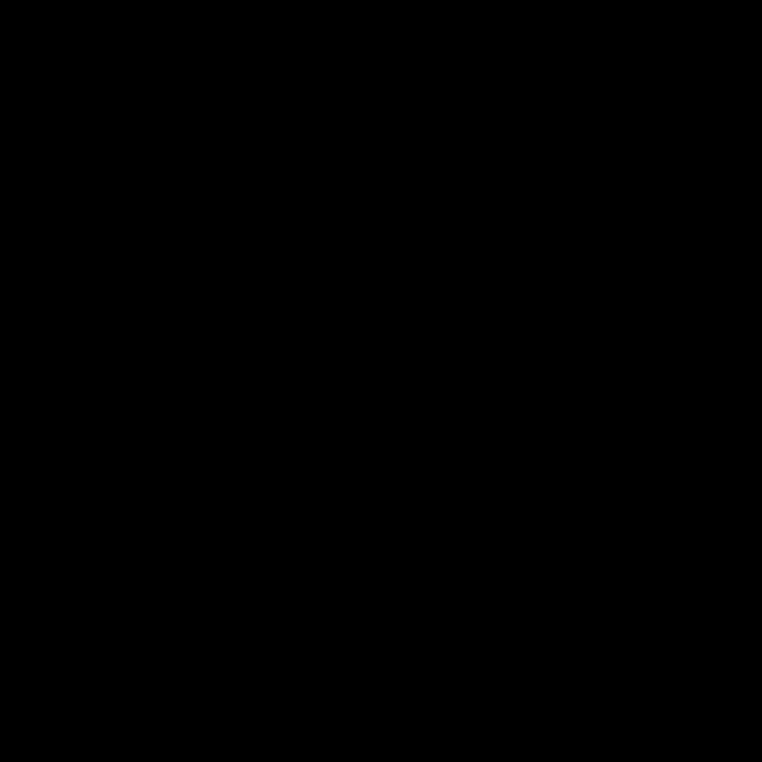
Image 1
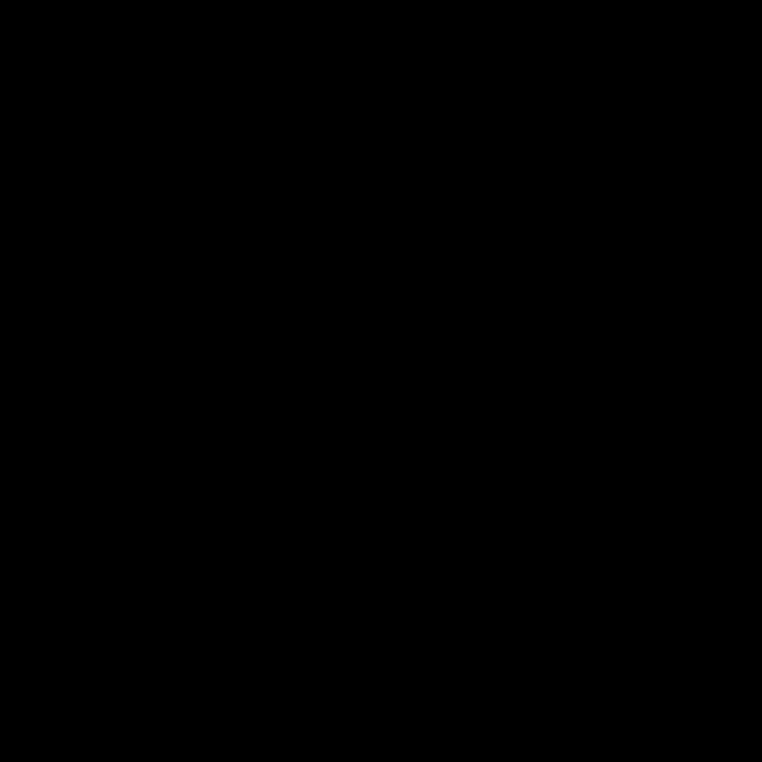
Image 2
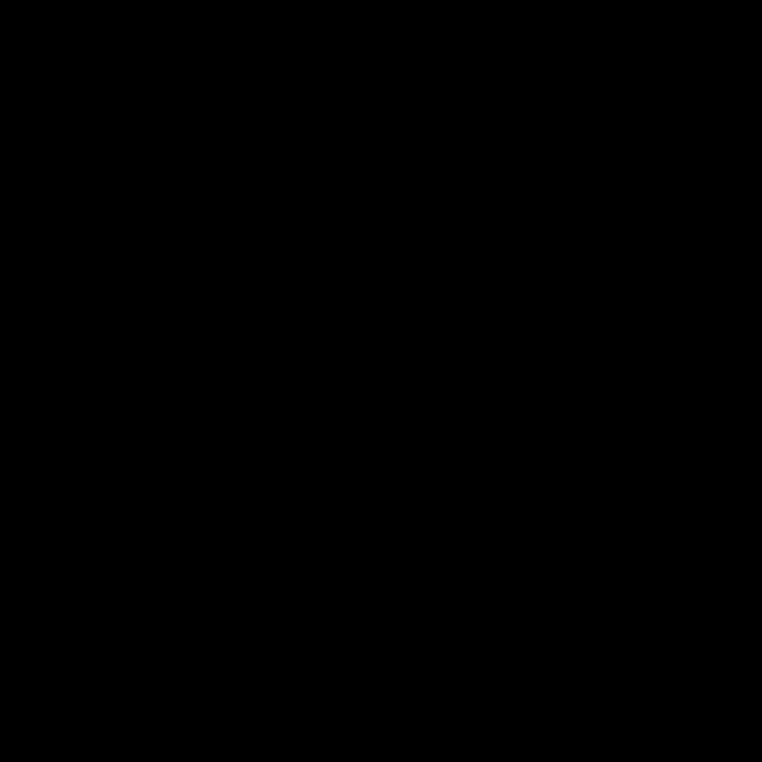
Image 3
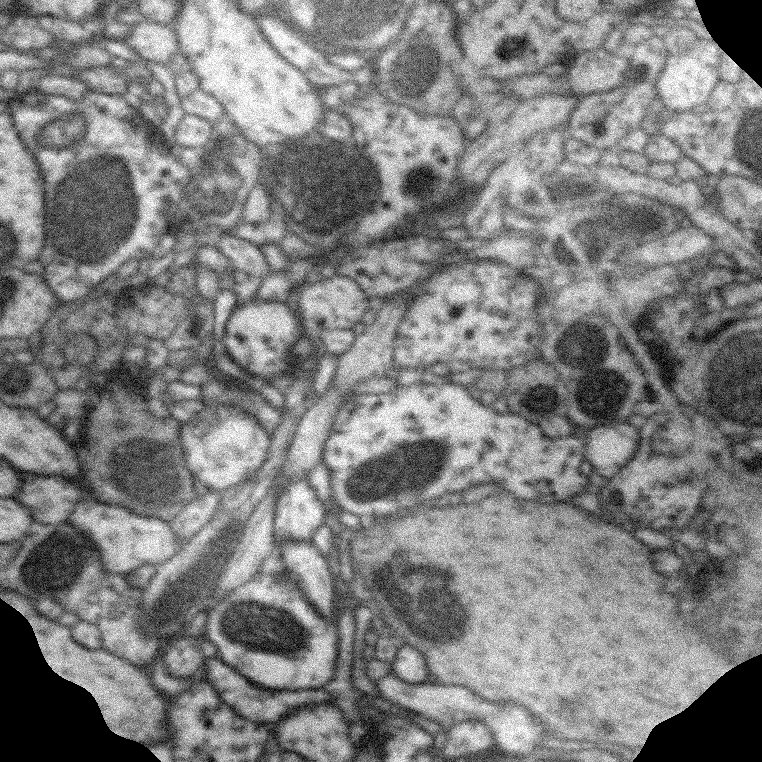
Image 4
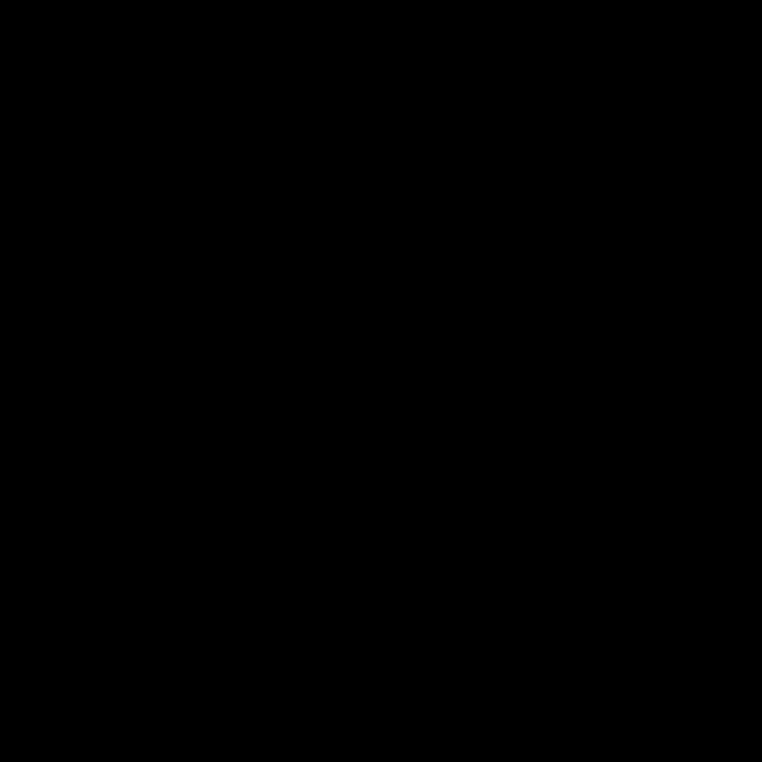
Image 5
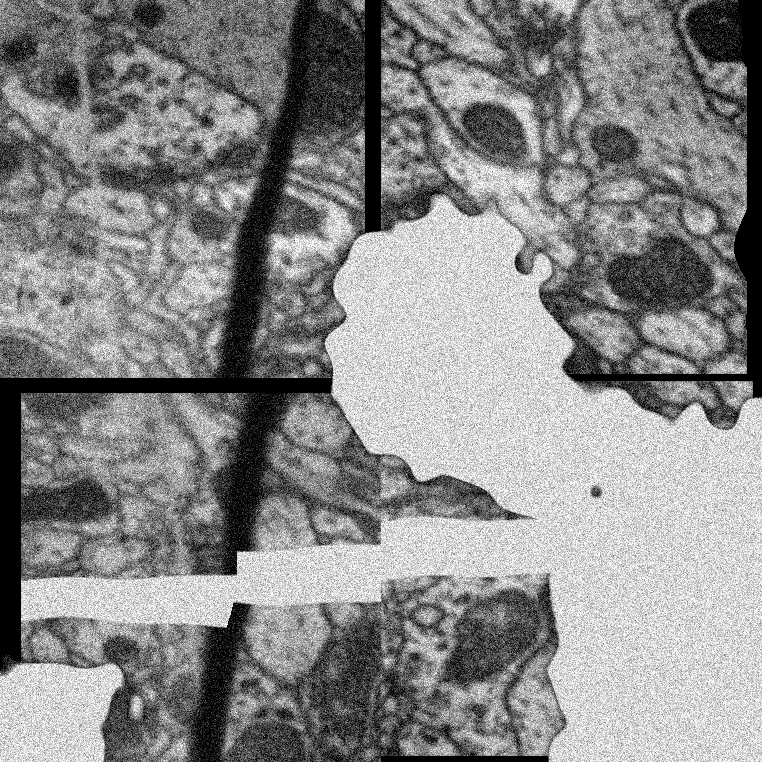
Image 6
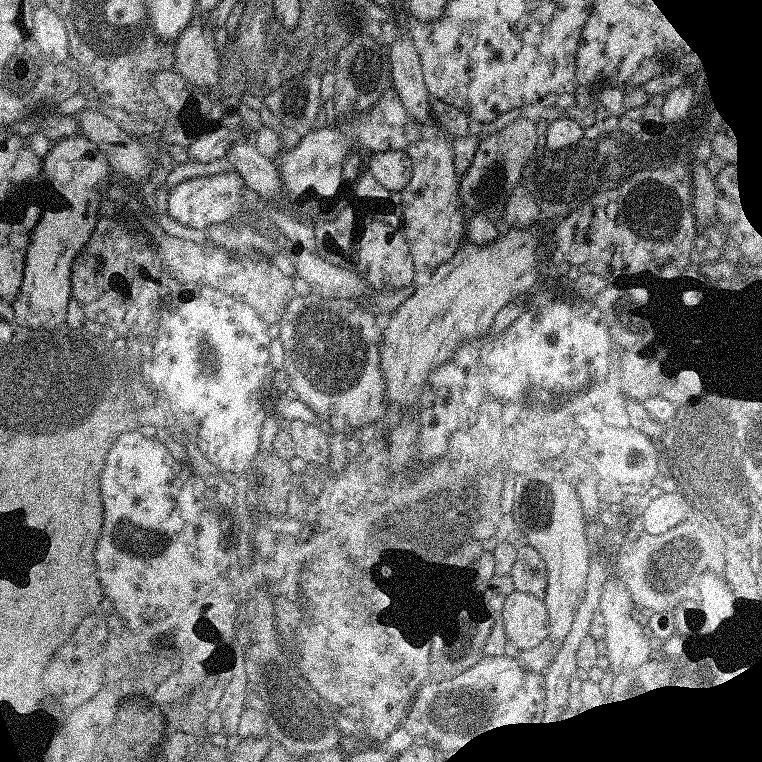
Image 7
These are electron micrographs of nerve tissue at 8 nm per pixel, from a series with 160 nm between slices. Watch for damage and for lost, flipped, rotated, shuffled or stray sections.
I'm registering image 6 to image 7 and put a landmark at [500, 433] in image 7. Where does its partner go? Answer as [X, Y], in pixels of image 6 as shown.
[186, 492]

